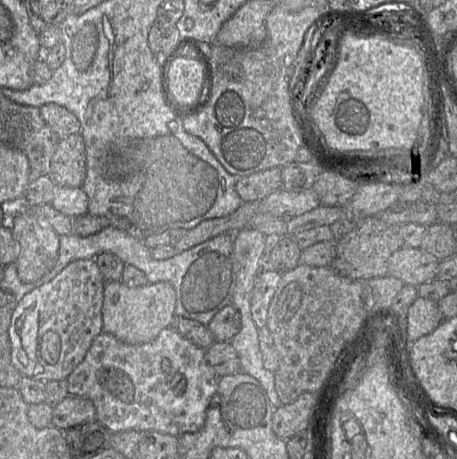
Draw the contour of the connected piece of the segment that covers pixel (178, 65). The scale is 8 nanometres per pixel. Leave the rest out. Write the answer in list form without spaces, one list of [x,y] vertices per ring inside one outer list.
[[[178,58],[170,66],[171,92],[177,101],[186,105],[193,105],[201,100],[208,81],[208,66],[202,61]]]

